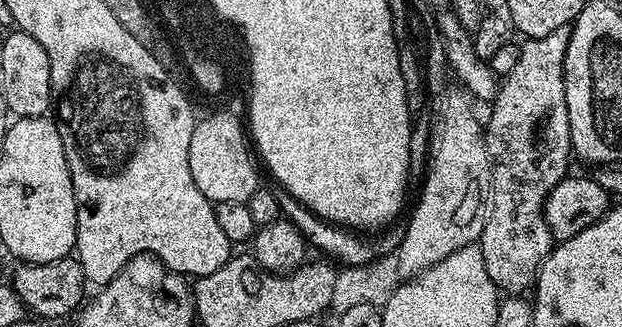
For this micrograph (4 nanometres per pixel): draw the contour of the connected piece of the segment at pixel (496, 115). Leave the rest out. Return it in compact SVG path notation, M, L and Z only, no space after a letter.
M560 28L559 30L551 30L551 34L543 34L543 38L528 38L519 47L519 58L515 62L515 66L511 70L511 74L507 74L499 84L497 96L491 101L493 113L489 116L489 124L484 125L485 129L485 147L491 162L491 182L489 183L489 207L485 217L485 225L481 231L481 239L479 241L483 250L483 263L487 266L487 274L491 274L491 282L495 282L495 286L505 294L521 294L526 290L534 287L537 273L541 270L541 263L549 257L549 253L555 247L555 241L551 230L545 221L545 203L547 202L547 194L551 194L551 190L555 190L555 186L559 186L559 182L570 171L569 160L571 161L571 145L569 142L569 119L567 118L567 98L565 97L565 55L567 54L567 46L569 45L569 28Z

